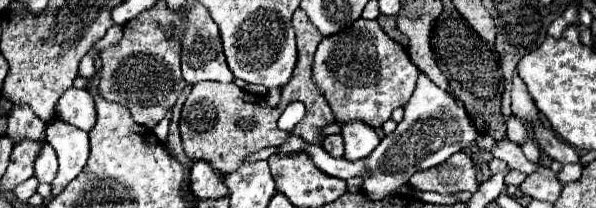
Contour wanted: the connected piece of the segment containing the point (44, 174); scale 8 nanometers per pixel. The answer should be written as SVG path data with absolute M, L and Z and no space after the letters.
M44 142L42 150L38 152L38 158L36 158L36 162L34 162L34 176L36 176L40 182L50 184L50 182L54 180L56 172L58 172L56 152L54 152L54 148L52 148L48 142Z

